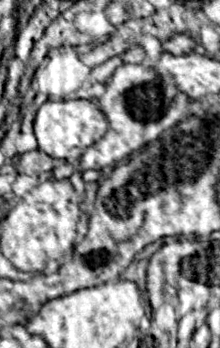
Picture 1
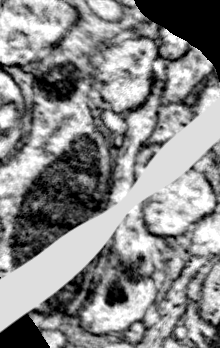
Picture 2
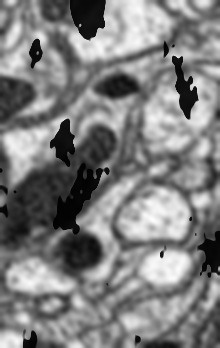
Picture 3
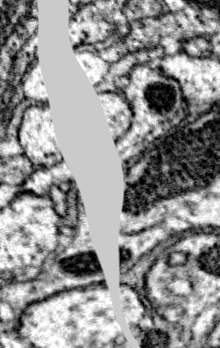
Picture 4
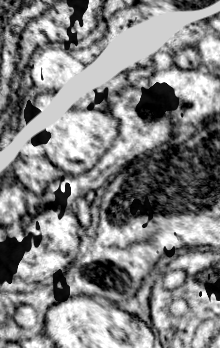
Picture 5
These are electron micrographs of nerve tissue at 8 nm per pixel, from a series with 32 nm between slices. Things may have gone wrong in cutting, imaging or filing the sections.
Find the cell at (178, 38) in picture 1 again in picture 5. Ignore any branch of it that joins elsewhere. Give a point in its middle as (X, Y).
(188, 58)

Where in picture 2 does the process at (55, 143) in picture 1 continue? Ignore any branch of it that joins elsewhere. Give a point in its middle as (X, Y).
(180, 195)

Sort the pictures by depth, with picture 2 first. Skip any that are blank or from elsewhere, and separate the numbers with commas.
2, 5, 4, 3, 1

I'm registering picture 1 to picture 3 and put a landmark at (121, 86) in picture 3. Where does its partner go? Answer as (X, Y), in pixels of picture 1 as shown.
(94, 259)

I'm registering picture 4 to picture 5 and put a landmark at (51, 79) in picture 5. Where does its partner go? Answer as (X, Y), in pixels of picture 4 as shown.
(39, 92)

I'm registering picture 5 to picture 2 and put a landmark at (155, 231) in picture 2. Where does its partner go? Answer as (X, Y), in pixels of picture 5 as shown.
(114, 122)

